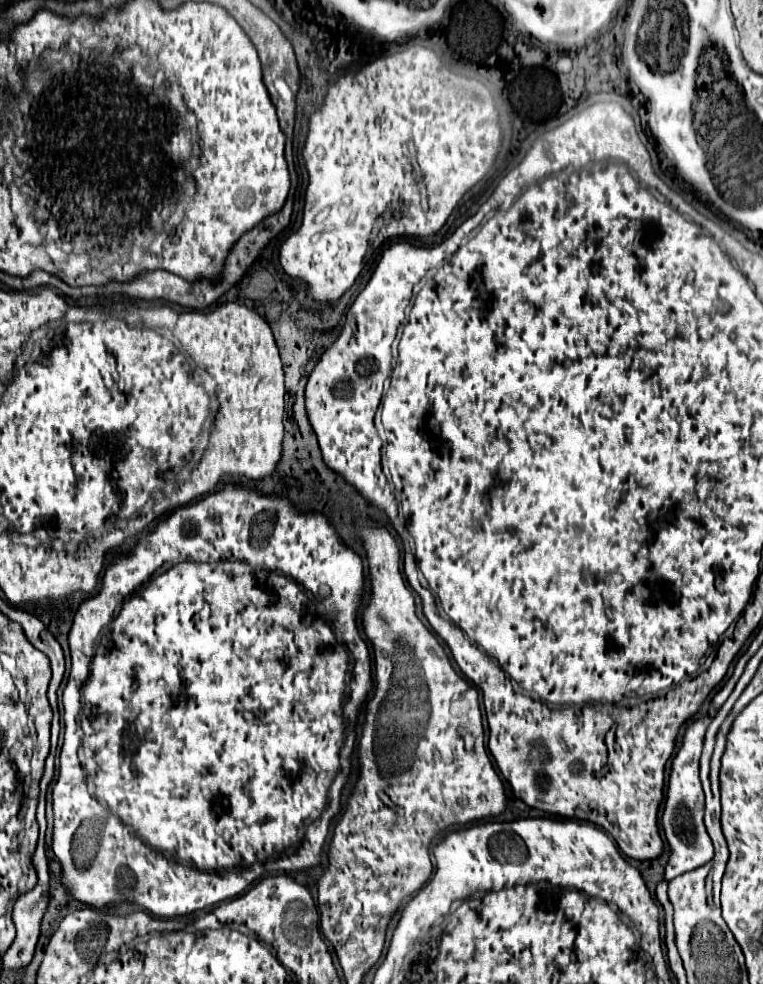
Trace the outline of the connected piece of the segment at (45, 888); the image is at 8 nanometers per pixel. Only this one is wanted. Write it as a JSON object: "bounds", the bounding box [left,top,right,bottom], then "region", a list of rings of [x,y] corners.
{"bounds":[3,808,49,968],"region":[[[39,808],[37,812],[37,818],[39,818],[39,824],[41,824],[41,836],[39,836],[39,842],[37,842],[37,850],[33,852],[33,866],[37,870],[37,886],[25,894],[21,894],[13,906],[13,924],[17,928],[17,936],[13,940],[13,944],[7,948],[7,952],[3,954],[3,966],[5,968],[23,968],[31,962],[33,958],[33,950],[35,950],[35,944],[37,944],[37,938],[39,938],[39,930],[41,930],[41,918],[45,914],[45,908],[47,908],[47,902],[49,902],[49,864],[47,864],[47,856],[45,856],[45,842],[43,842],[43,808]]]}

